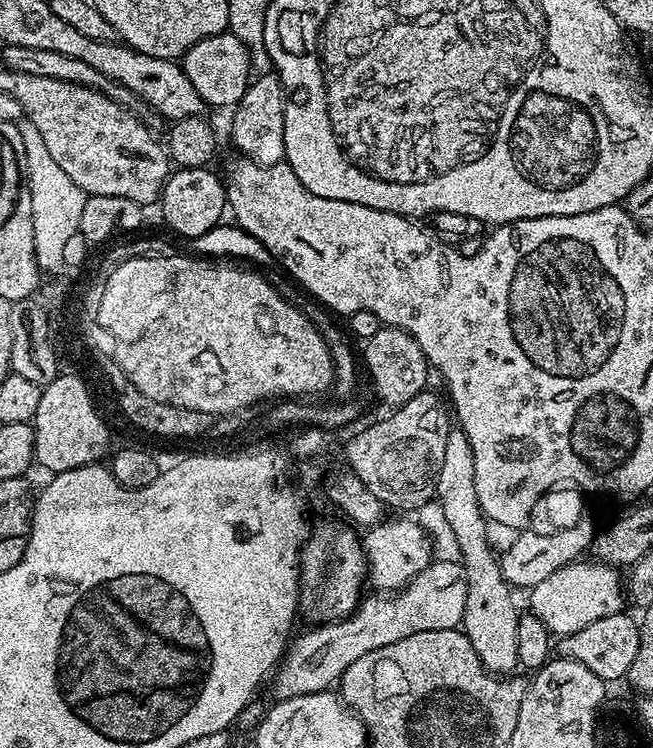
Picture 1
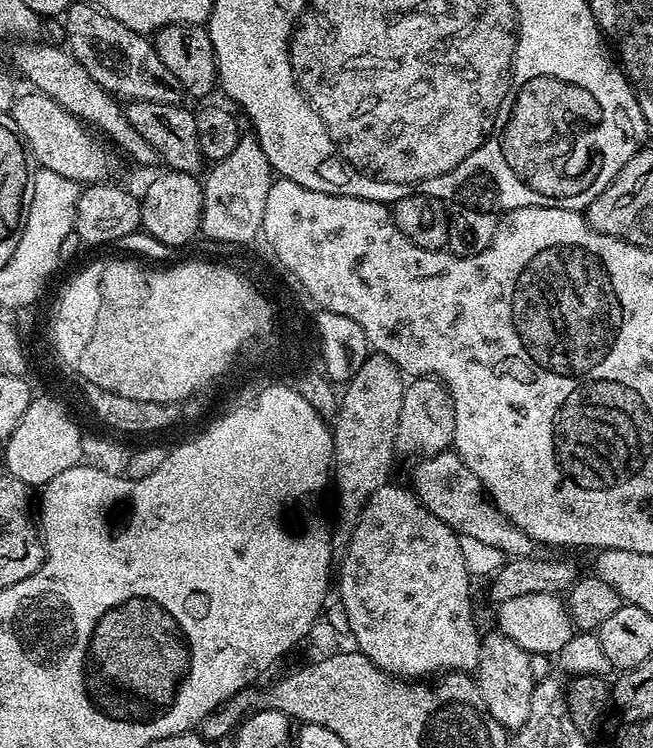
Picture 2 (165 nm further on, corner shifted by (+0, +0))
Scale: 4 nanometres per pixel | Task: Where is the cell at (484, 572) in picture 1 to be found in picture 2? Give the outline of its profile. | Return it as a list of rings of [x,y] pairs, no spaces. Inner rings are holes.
[[[499,630],[484,632],[480,638],[478,666],[474,679],[486,702],[486,710],[506,729],[515,730],[524,725],[530,714],[530,698],[536,689],[536,680],[530,674],[530,654]]]

